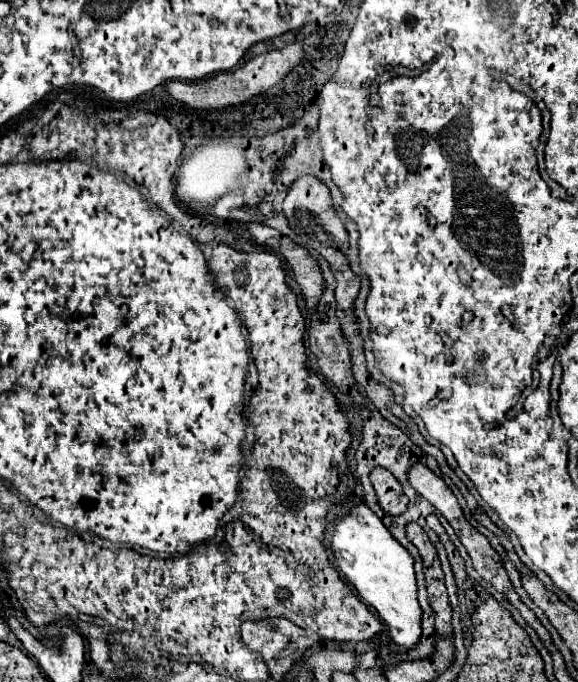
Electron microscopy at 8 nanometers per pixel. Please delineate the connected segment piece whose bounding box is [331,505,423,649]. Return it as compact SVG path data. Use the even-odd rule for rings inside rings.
M359 505L347 517L335 521L331 549L339 561L341 573L359 591L359 597L375 607L375 613L387 625L391 639L397 645L413 649L421 641L423 611L417 601L413 557L409 551L387 531L367 505Z

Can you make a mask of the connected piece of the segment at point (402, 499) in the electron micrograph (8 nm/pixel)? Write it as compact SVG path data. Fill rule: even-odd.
M377 467L371 471L371 483L375 487L375 493L379 497L379 505L389 513L389 515L401 515L407 505L409 505L409 499L407 495L403 493L403 487L401 483L393 477L391 471L383 469L383 467Z

